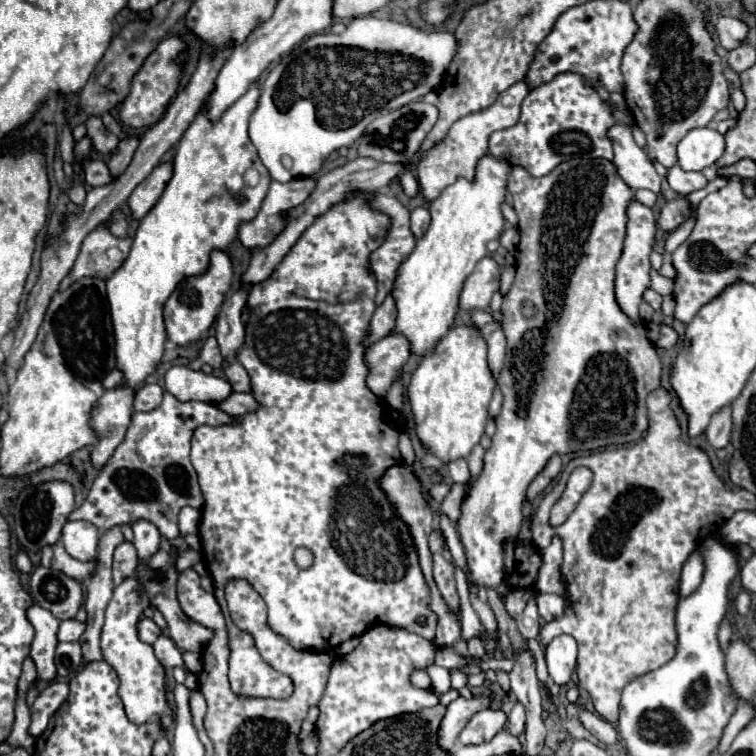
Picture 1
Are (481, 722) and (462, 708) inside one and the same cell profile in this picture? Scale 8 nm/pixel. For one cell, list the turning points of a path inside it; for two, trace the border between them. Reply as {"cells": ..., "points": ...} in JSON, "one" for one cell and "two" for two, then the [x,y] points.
{"cells":"two","points":[[459,744],[459,734],[467,725],[467,722],[477,712],[489,707]]}

